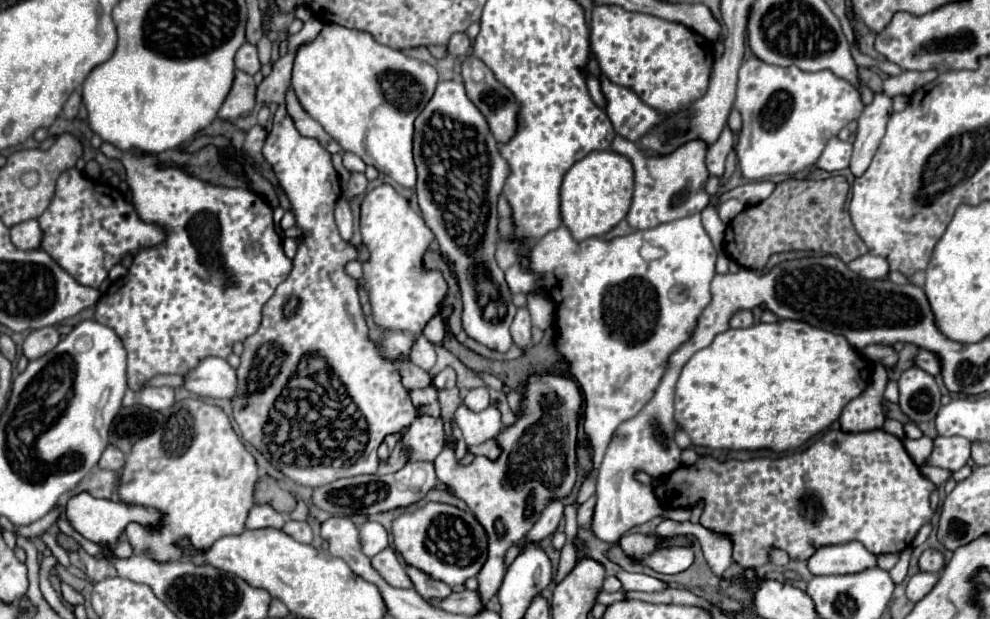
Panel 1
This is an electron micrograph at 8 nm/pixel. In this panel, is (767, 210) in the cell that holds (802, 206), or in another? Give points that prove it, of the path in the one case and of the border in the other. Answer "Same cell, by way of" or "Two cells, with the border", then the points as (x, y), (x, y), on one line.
Same cell, by way of (785, 211)

